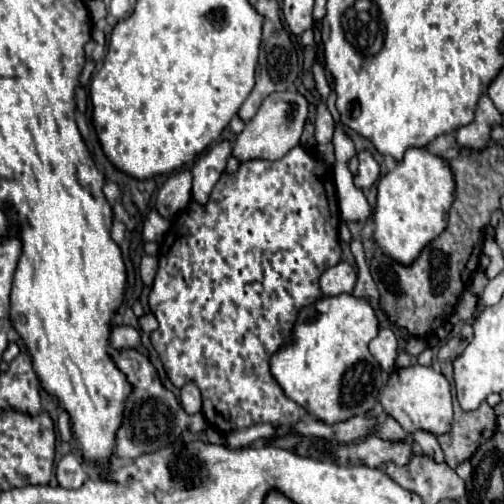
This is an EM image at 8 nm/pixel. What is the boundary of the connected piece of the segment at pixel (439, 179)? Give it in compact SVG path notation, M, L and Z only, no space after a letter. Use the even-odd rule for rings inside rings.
M409 148L397 168L385 174L377 184L375 232L373 240L399 264L411 264L415 256L443 232L447 226L447 212L453 202L455 180L441 156L429 154L423 148Z

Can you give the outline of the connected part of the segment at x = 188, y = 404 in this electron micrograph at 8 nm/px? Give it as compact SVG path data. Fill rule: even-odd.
M187 382L181 388L181 406L185 408L187 414L201 412L201 394L199 394L199 388L193 382Z

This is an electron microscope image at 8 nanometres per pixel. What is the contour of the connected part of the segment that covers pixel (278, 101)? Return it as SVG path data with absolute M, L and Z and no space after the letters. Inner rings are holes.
M273 92L263 100L255 118L251 118L245 124L243 132L237 134L233 142L233 156L239 162L247 162L253 158L263 158L263 160L283 158L291 148L299 144L307 114L309 114L309 104L299 92Z

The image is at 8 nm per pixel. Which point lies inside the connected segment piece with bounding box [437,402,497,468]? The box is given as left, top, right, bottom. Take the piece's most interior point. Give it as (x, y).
(470, 429)

